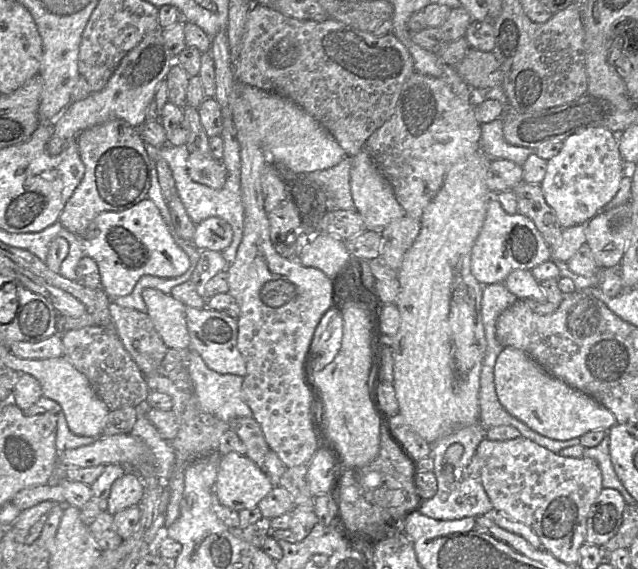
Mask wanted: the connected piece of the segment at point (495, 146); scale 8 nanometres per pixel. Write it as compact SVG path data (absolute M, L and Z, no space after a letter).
M501 117L481 124L479 149L490 160L510 160L519 166L534 152L530 148L514 146L504 139Z

